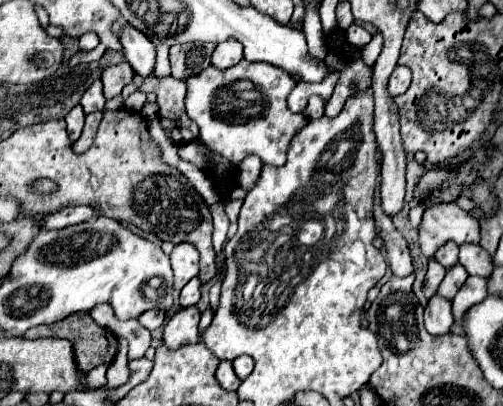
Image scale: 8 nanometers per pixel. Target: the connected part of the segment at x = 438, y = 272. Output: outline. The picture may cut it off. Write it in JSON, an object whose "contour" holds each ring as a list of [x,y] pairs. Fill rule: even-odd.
{"contour":[[[432,257],[428,261],[428,271],[426,271],[426,281],[424,281],[424,295],[426,295],[426,299],[430,299],[436,293],[440,281],[444,279],[444,273],[446,273],[446,269]]]}

